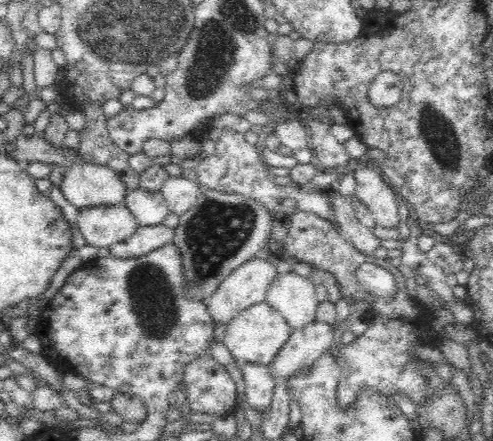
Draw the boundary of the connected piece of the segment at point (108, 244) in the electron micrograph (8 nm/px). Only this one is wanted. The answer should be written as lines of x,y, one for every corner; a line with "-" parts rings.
88,206
78,209
77,226
86,245
94,248
111,248
118,242
130,238
139,224
134,215
120,206

